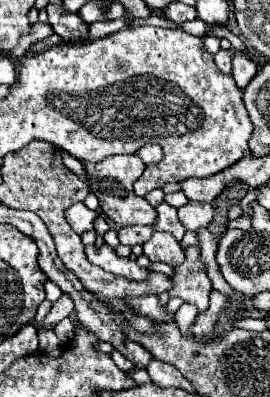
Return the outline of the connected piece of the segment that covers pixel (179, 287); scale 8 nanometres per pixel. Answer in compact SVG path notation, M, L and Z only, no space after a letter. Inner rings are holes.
M191 246L185 250L185 262L175 266L175 274L169 276L171 288L167 294L171 298L181 298L187 304L195 304L199 312L209 308L211 280L205 272L203 262L199 260L199 248Z

